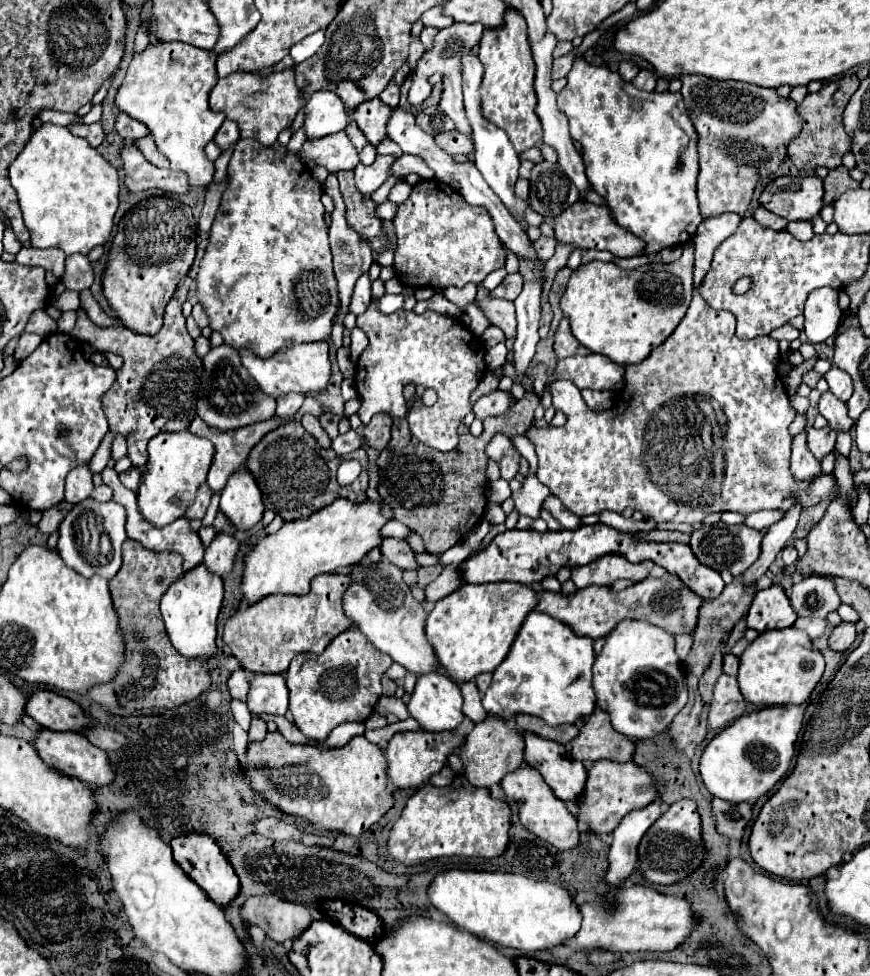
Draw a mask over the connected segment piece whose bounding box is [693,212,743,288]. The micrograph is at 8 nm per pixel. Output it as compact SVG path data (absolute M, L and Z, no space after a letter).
M725 212L721 216L705 218L693 236L695 242L695 274L693 274L693 286L699 286L699 280L703 280L713 252L719 248L723 240L727 240L731 234L735 234L735 228L739 226L743 218L735 212Z

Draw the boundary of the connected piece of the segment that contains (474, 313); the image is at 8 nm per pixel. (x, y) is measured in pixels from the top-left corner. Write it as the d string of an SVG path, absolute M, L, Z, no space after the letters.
M473 301L467 306L465 312L471 319L469 329L475 335L481 336L485 331L485 328L490 325L483 311L477 306L477 304L475 304L475 301Z

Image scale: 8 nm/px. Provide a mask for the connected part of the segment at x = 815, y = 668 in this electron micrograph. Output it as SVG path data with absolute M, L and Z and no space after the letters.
M795 626L765 630L741 654L739 686L743 698L757 706L803 704L817 686L819 678L823 676L823 670L825 670L823 654L813 646L807 632Z

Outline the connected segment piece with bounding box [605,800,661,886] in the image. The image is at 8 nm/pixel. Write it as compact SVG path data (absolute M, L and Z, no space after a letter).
M653 800L651 804L629 812L621 824L613 830L613 844L609 850L609 870L605 880L611 886L621 886L621 882L635 870L637 846L647 828L661 816L661 802Z

